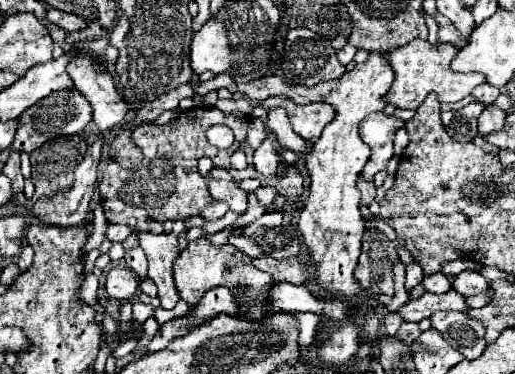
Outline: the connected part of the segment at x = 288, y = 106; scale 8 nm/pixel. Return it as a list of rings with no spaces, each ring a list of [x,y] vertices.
[[[271,96],[271,98],[263,100],[261,106],[265,110],[285,108],[293,130],[301,138],[311,140],[311,142],[317,142],[325,124],[329,124],[329,120],[333,120],[333,106],[325,104],[325,102],[313,102],[313,104],[307,104],[307,106],[299,106],[291,98]]]

